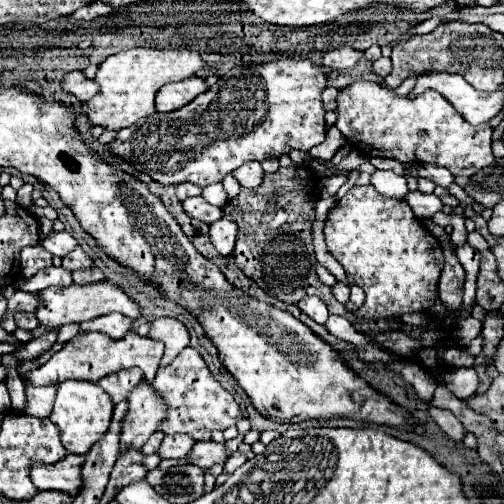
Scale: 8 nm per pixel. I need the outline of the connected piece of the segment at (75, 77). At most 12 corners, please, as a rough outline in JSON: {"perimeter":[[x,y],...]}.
{"perimeter":[[82,71],[62,79],[62,89],[80,101],[96,95],[98,85]]}

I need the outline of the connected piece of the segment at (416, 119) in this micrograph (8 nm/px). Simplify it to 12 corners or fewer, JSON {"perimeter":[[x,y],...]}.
{"perimeter":[[340,91],[336,127],[368,157],[470,177],[494,161],[490,123],[436,91]]}

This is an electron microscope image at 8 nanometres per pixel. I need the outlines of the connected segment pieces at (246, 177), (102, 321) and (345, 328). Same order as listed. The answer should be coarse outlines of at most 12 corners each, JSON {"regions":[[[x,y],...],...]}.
{"regions":[[[250,161],[232,175],[242,187],[258,187],[264,179],[262,165]],[[110,313],[82,323],[82,331],[104,333],[112,339],[132,329],[132,319]],[[330,315],[326,327],[334,337],[356,347],[368,343],[346,317]]]}

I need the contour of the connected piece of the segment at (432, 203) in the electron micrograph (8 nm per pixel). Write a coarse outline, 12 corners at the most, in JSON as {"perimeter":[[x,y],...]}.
{"perimeter":[[408,193],[404,201],[416,217],[432,217],[442,211],[436,195]]}

